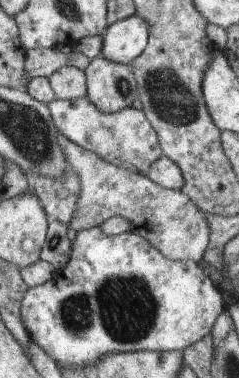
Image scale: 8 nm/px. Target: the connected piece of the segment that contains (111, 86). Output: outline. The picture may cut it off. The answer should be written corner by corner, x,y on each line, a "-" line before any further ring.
99,55
89,60
83,73
85,96
102,112
125,109
137,98
135,80
128,63
115,63

